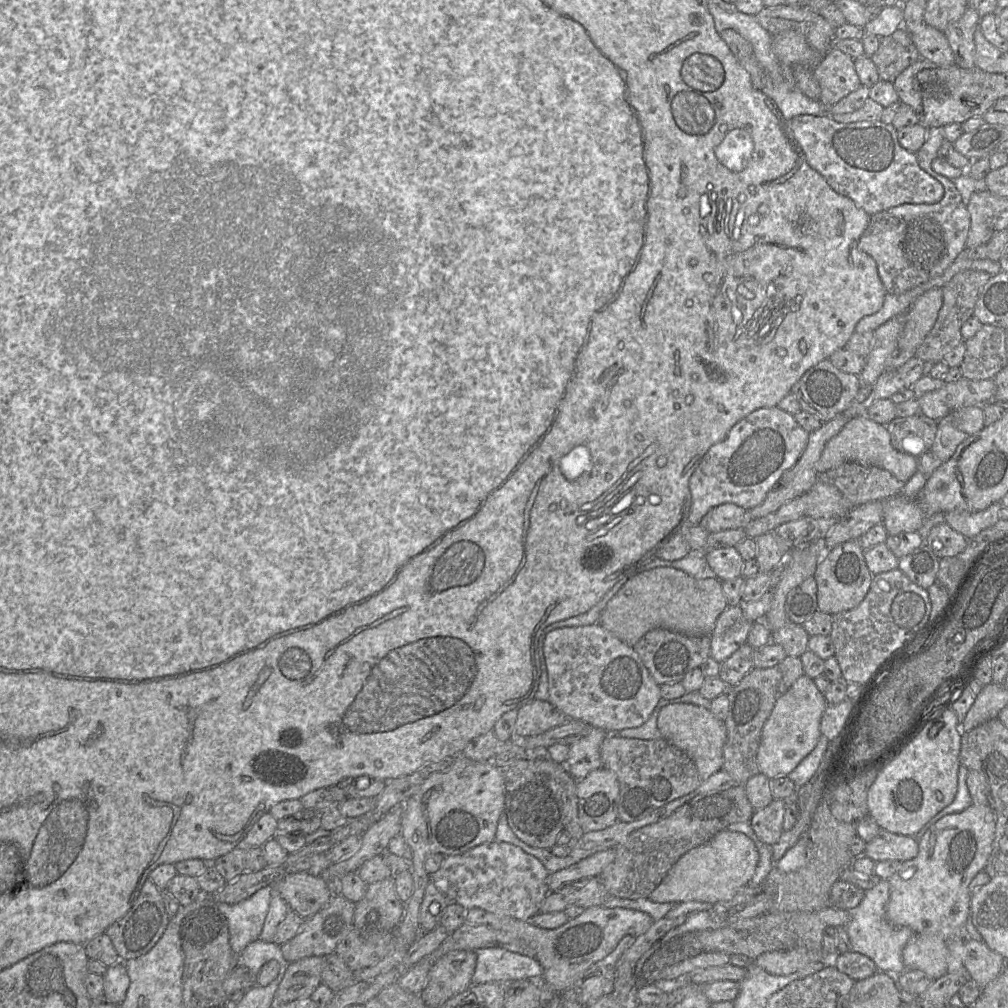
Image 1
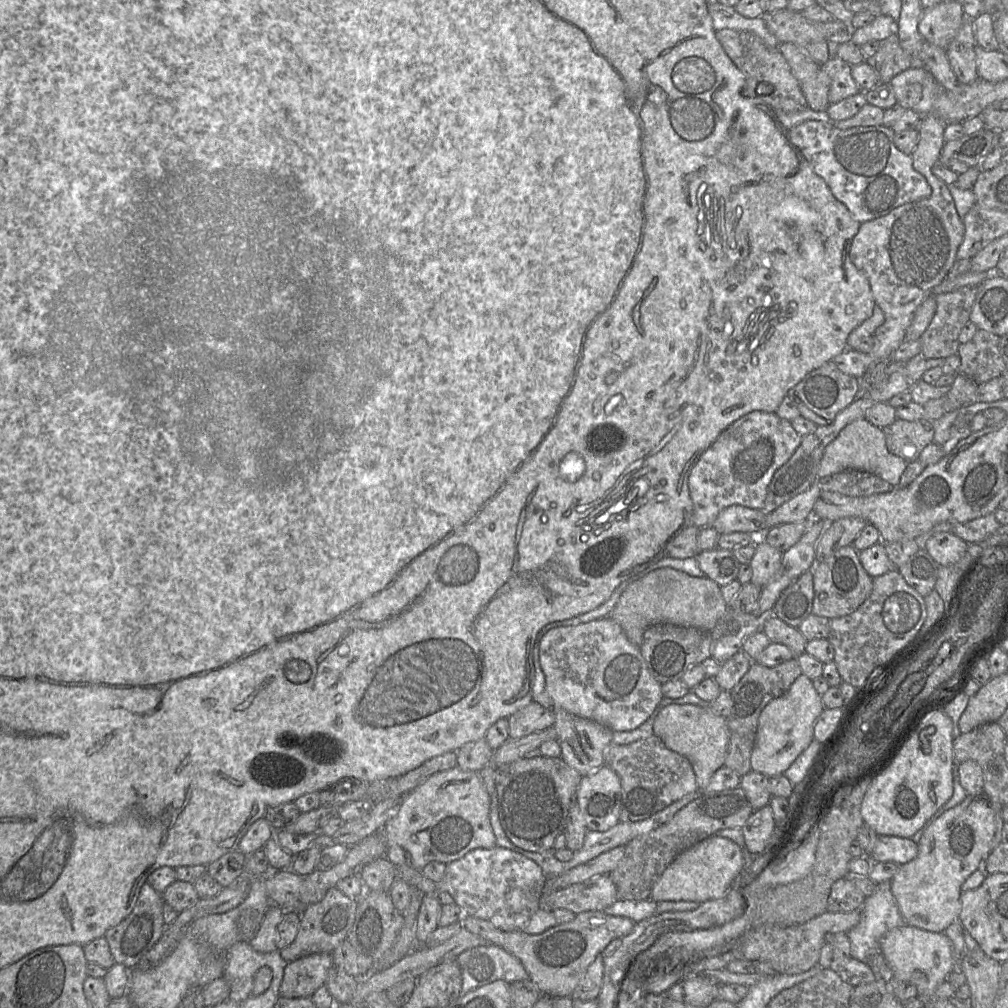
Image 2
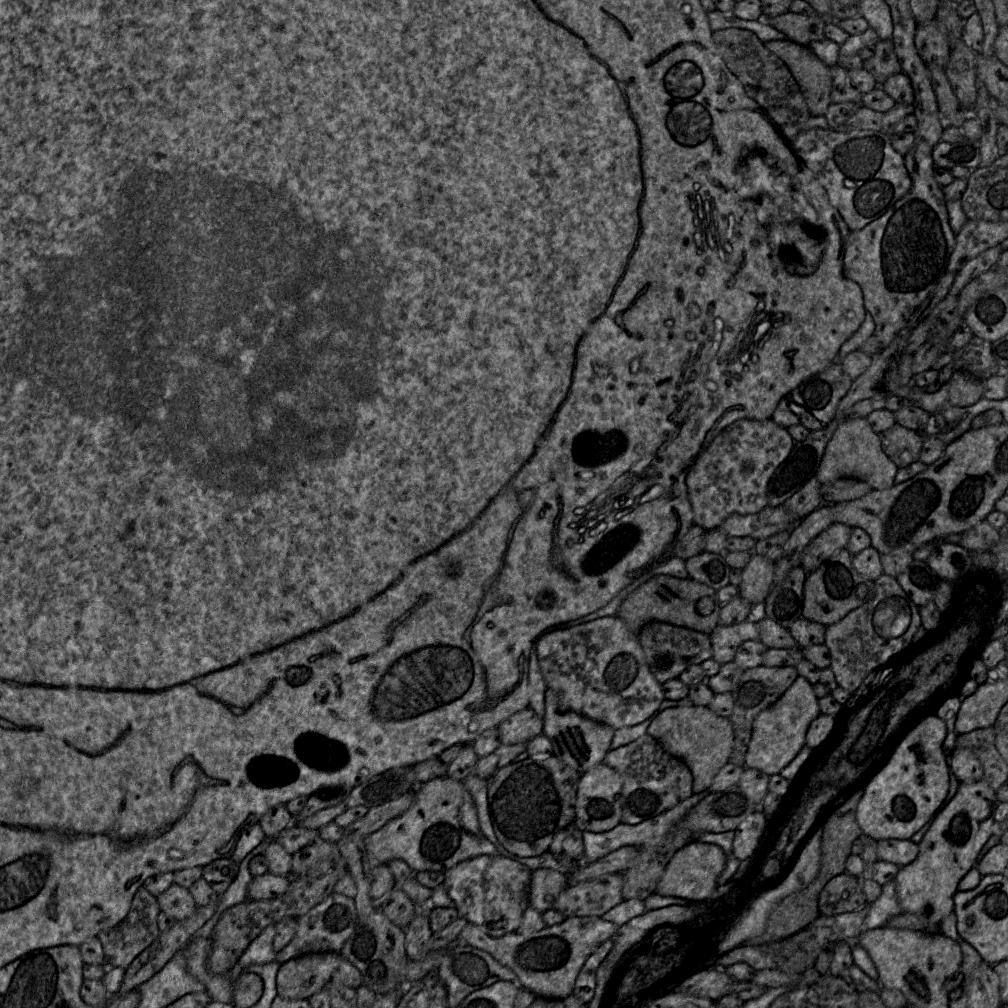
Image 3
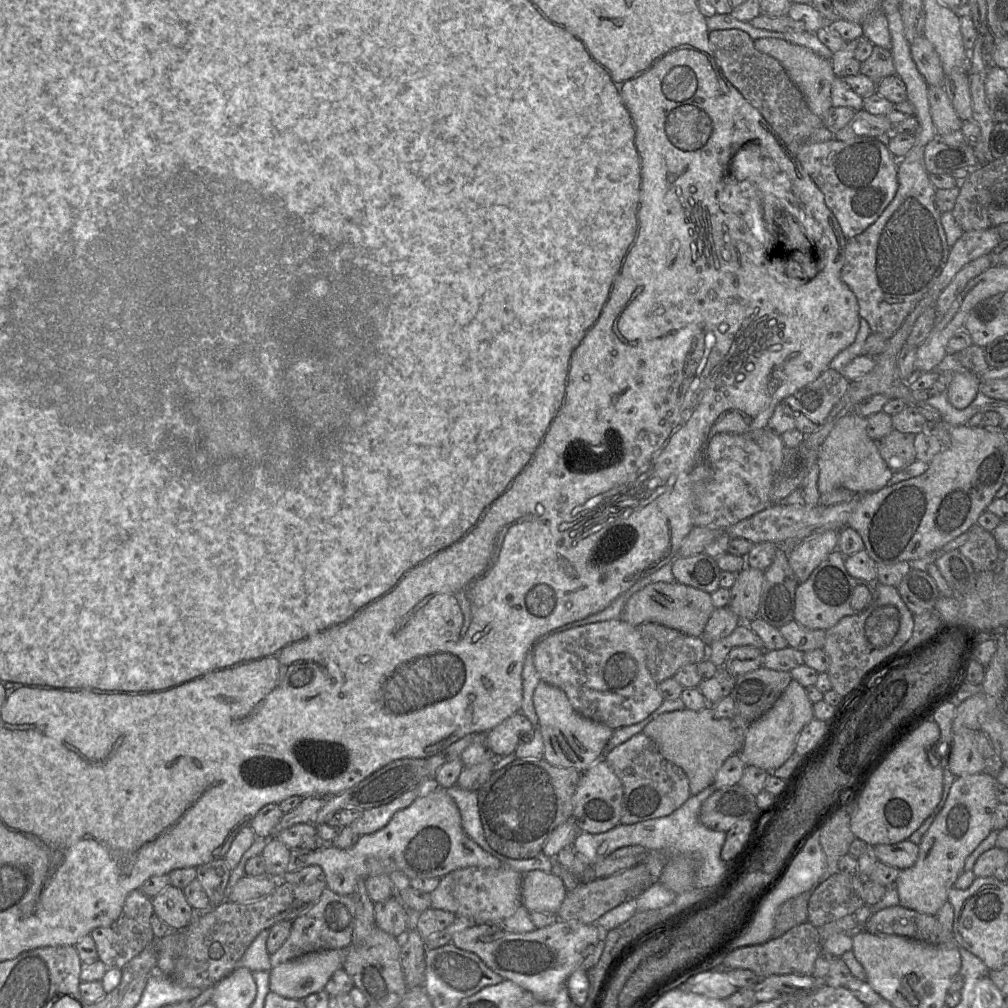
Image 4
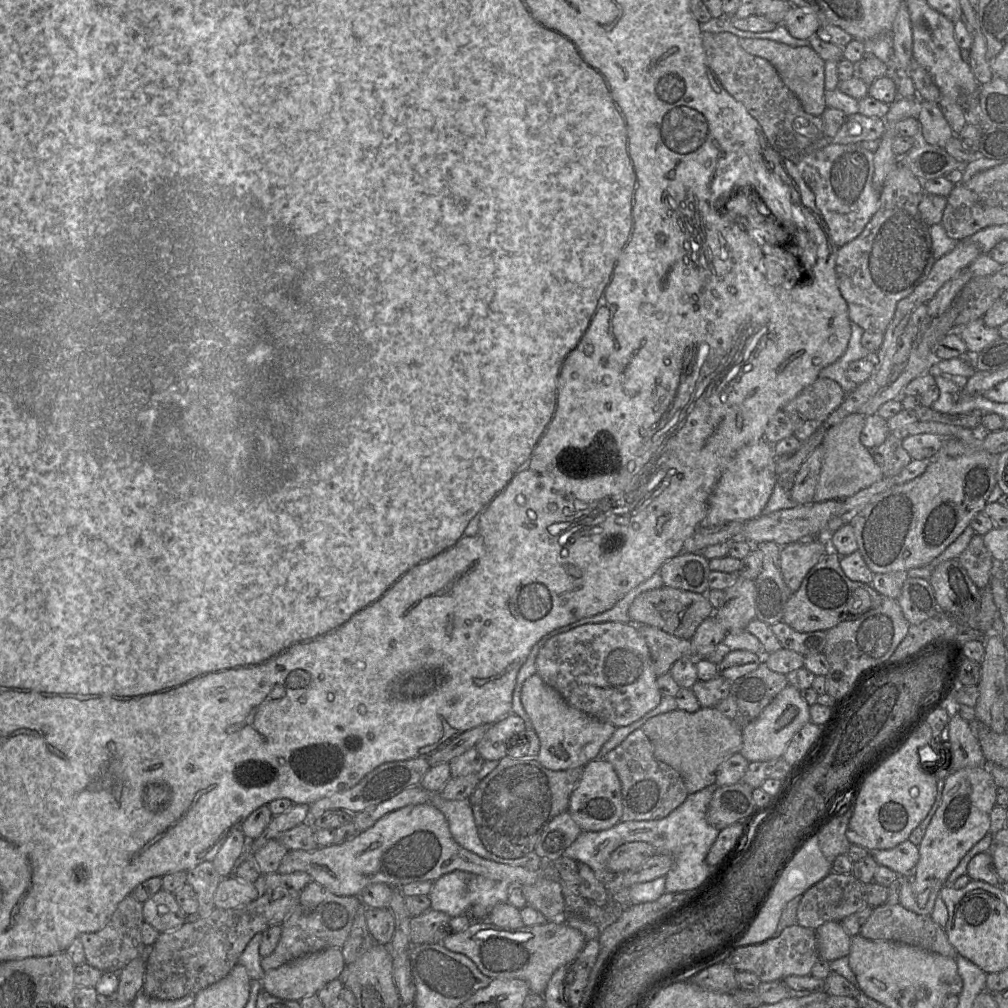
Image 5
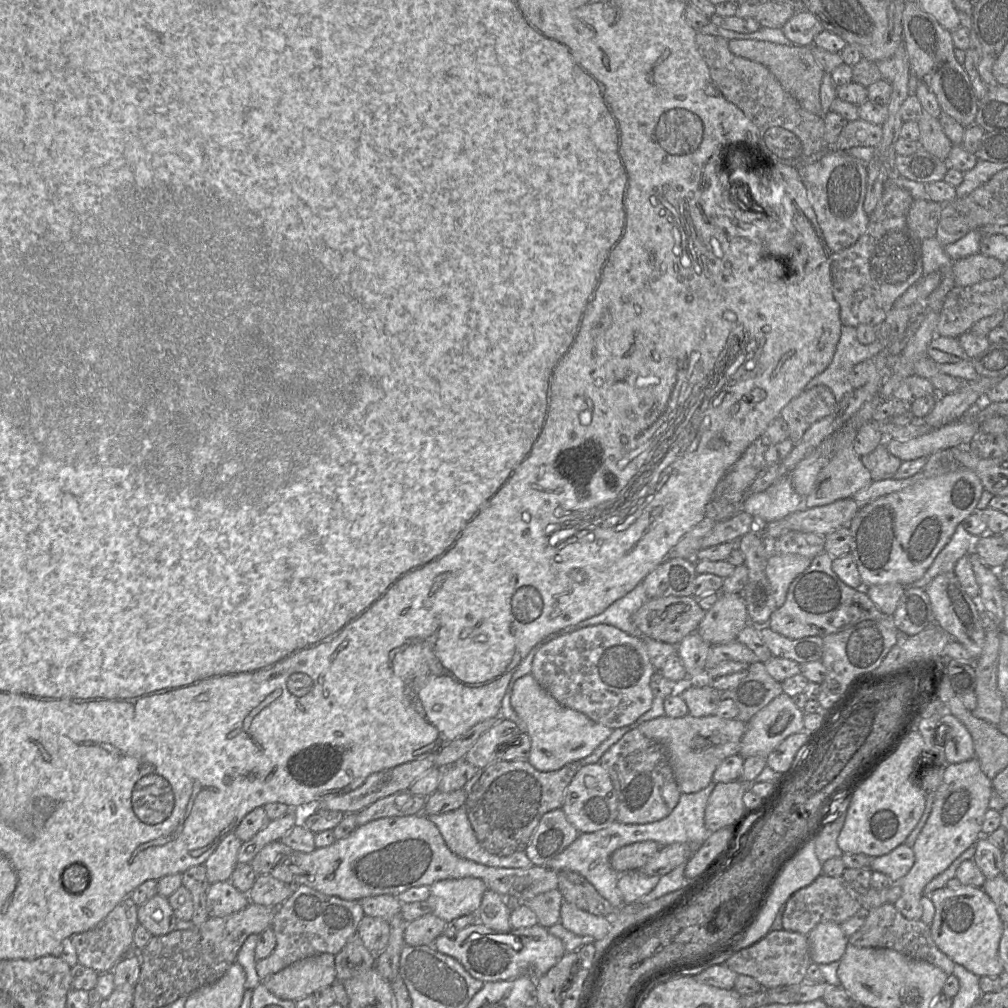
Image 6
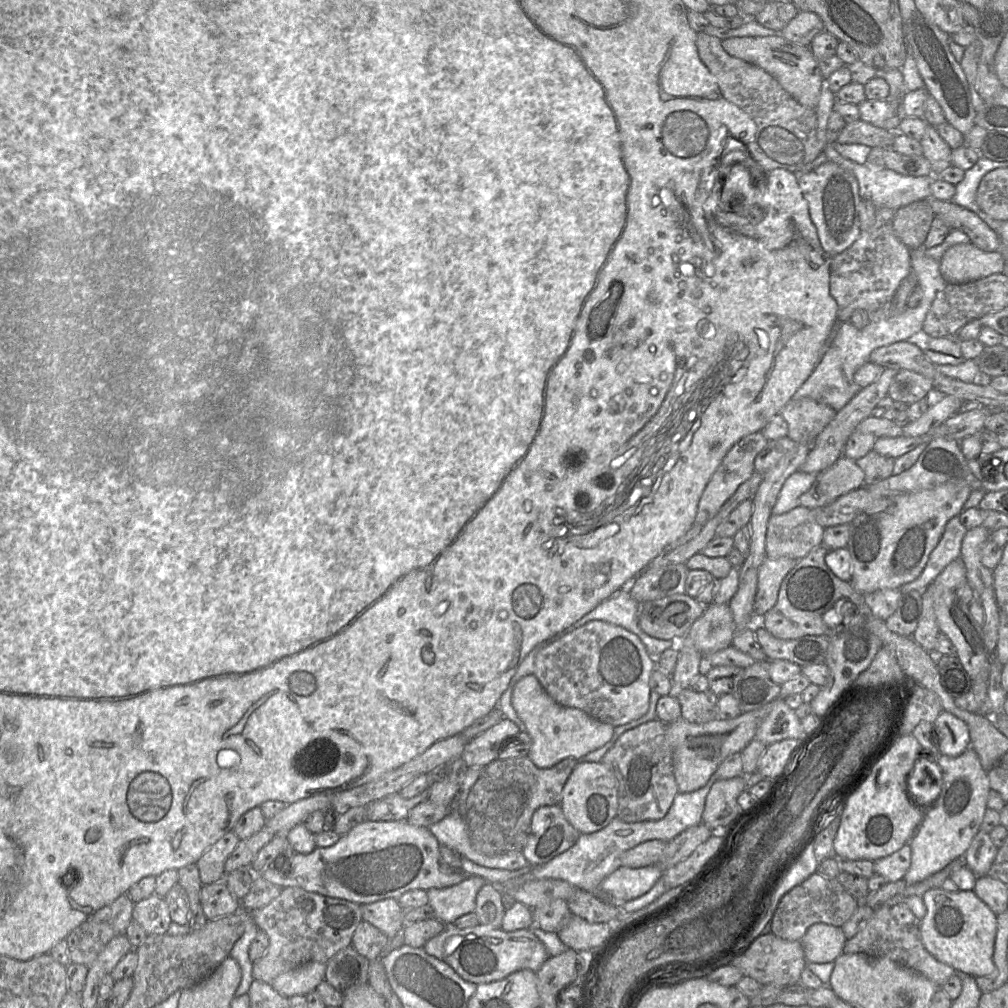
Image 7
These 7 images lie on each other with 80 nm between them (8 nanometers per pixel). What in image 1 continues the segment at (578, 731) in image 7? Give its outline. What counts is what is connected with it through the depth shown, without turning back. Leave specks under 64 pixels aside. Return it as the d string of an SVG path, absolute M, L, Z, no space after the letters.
M593 727L587 735L569 745L569 754L565 765L575 780L581 780L589 772L602 767L600 748L608 734L613 733Z

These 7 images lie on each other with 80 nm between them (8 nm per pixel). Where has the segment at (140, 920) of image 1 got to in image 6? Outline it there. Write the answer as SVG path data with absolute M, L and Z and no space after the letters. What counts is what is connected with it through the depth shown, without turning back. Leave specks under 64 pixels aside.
M127 896L97 926L73 935L71 940L77 952L78 963L98 973L112 971L133 948L133 933L139 923L137 910L138 906Z

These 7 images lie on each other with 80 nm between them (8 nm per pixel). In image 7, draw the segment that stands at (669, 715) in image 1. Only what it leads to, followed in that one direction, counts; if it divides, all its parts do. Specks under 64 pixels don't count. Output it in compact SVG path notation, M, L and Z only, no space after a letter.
M774 700L733 719L716 718L706 723L693 723L680 718L666 723L666 737L673 751L673 770L679 792L693 792L703 787L726 757L741 752L754 739L760 723L773 708Z

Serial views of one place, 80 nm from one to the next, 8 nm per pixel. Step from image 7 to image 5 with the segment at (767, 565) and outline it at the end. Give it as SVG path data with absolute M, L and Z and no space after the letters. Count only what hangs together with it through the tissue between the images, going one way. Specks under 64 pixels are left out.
M808 539L781 547L780 568L792 593L797 591L808 572L828 552L825 539Z

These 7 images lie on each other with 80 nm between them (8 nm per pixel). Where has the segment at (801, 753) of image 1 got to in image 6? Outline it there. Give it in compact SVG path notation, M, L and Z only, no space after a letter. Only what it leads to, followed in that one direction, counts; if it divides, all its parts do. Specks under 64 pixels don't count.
M781 693L747 723L746 731L740 741L739 754L743 759L750 756L766 757L788 736L804 730L804 715L802 709L793 703L790 696Z

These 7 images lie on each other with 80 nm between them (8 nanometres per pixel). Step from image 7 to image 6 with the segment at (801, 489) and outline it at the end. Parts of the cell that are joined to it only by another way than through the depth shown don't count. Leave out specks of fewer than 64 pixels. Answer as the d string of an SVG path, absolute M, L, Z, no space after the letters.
M789 475L762 492L746 496L741 510L754 518L754 526L756 523L768 524L801 509L803 499L795 492Z

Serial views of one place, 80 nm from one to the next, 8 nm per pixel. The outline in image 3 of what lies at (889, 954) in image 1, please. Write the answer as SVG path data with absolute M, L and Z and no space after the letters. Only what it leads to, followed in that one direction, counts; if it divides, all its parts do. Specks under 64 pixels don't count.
M894 881L882 886L880 897L869 905L869 912L863 923L863 931L885 927L887 922L902 912Z

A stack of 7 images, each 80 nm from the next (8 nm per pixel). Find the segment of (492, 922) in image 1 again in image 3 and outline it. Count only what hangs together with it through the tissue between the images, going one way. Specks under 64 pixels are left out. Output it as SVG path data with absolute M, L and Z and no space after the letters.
M598 916L568 917L561 924L545 927L530 934L510 932L500 937L490 936L480 926L468 922L461 930L459 941L488 952L516 975L518 985L534 992L538 997L564 1000L573 992L576 978L587 958L606 940L613 938L618 926Z

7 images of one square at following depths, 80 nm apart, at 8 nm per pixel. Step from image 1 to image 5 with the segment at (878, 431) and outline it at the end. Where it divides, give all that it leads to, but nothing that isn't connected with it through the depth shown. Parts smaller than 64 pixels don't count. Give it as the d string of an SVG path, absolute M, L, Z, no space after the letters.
M853 413L827 430L821 443L824 459L813 502L843 500L883 480L882 470L875 462L871 451L860 442L865 419L866 416Z

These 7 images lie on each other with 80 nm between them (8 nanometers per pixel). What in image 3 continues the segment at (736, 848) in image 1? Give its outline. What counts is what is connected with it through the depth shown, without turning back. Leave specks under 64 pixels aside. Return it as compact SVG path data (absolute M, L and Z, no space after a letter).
M693 841L674 854L655 892L661 896L685 898L691 902L707 901L717 889L717 878L723 871L726 860L727 856L719 846Z

